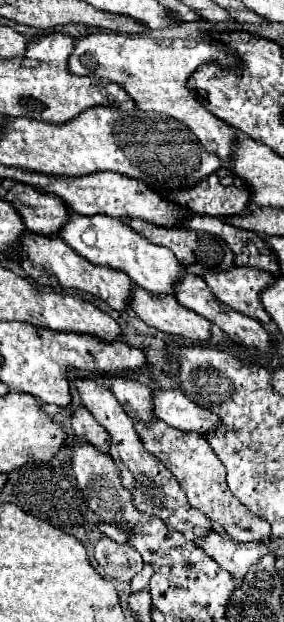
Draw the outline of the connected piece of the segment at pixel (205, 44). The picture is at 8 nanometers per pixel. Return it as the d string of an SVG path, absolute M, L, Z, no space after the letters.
M100 31L90 35L80 35L74 39L74 51L68 57L68 71L74 75L88 75L94 79L108 79L118 83L142 111L166 113L180 123L184 123L204 145L204 149L216 155L222 163L230 161L230 151L234 147L234 129L222 119L206 111L200 101L186 89L190 75L206 61L214 61L226 67L236 67L238 59L228 51L212 51L210 41L196 39L150 39L132 37L112 31Z

